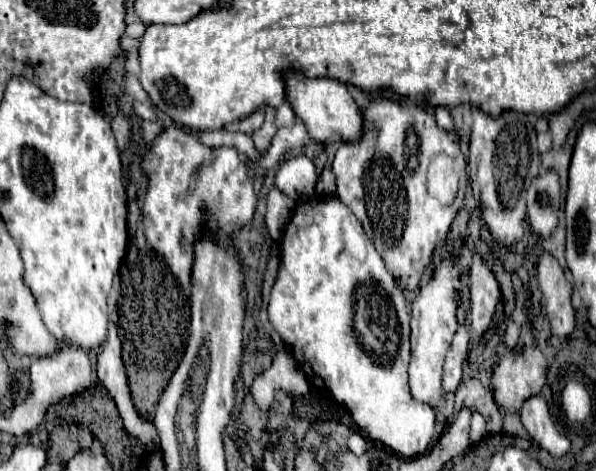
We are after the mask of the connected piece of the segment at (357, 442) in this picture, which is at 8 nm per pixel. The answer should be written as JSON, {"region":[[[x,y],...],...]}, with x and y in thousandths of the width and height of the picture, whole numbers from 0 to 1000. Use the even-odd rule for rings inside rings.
{"region":[[[592,919],[586,928],[586,941],[582,945],[586,945],[586,958],[592,958],[596,966],[606,966],[616,953],[616,941],[612,941],[612,932],[602,919]]]}

